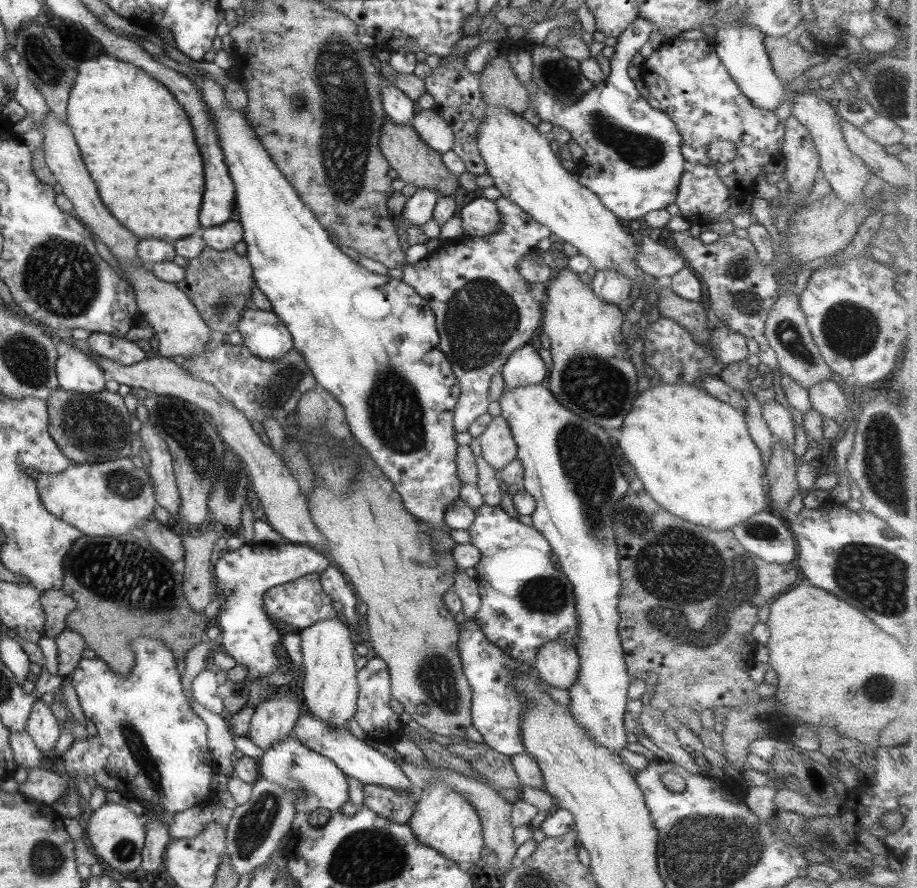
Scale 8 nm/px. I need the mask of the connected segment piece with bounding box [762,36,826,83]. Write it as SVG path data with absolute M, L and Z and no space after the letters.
M767 36L762 40L763 46L765 47L765 52L769 57L772 71L775 76L782 82L789 82L797 76L801 76L804 70L807 70L814 64L819 64L826 61L826 57L817 52L806 53L797 44L797 41L788 41L784 36Z

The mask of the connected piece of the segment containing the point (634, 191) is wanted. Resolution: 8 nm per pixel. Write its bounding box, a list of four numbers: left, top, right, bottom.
[499,16,688,221]

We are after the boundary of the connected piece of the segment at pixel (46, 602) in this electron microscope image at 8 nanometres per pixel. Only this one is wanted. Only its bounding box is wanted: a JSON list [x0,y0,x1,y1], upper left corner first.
[39,590,75,638]

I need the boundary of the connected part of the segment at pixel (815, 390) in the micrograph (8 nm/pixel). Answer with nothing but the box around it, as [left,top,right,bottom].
[807,379,847,419]

